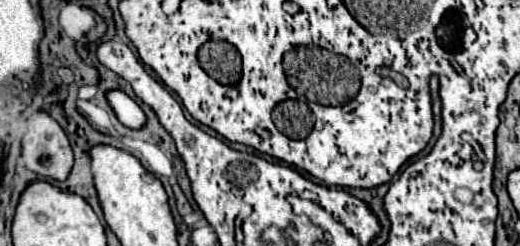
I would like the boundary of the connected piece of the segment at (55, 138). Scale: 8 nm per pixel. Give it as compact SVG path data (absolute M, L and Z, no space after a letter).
M36 112L30 118L28 130L22 138L22 160L28 170L32 170L34 174L48 178L48 180L64 182L70 176L70 170L74 166L74 152L72 152L68 136L64 134L60 124L52 116L48 116L44 112Z

